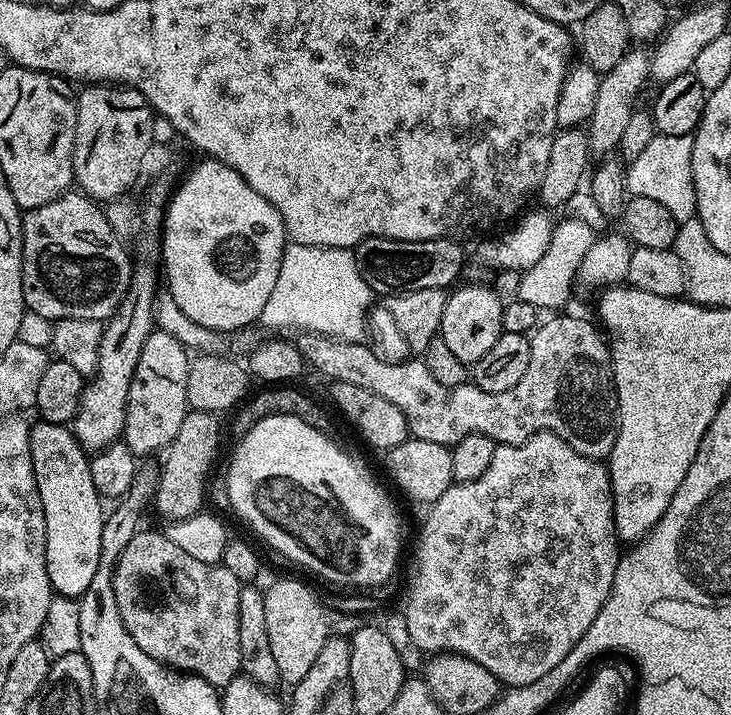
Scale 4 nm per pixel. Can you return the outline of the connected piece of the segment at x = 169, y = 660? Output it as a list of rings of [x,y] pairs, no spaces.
[[[141,530],[136,533],[134,538],[130,538],[129,544],[122,550],[116,568],[112,571],[112,581],[114,582],[114,598],[118,602],[118,614],[126,626],[130,638],[134,638],[134,642],[138,642],[138,646],[142,650],[146,650],[146,654],[150,654],[150,658],[154,658],[159,664],[167,664],[177,672],[190,672],[193,676],[200,676],[218,690],[225,688],[235,676],[241,675],[240,655],[238,654],[238,594],[242,587],[242,581],[234,578],[234,574],[230,574],[230,570],[226,570],[223,563],[198,562],[198,558],[190,558],[190,554],[186,554],[186,550],[182,550],[182,546],[174,546],[174,542],[170,542],[170,538],[163,531]]]

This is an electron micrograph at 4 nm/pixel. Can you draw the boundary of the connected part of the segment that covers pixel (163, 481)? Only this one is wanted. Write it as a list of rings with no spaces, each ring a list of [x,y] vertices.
[[[188,411],[178,434],[174,434],[172,443],[163,453],[164,469],[161,467],[158,472],[154,508],[156,504],[157,514],[165,516],[165,521],[185,520],[205,507],[204,483],[220,448],[220,424],[216,420],[219,419],[211,412]]]

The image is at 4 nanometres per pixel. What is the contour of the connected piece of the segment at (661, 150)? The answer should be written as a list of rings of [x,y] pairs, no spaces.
[[[657,133],[643,152],[627,165],[625,180],[631,197],[651,198],[674,215],[676,222],[695,217],[696,195],[693,192],[693,135],[662,135]]]

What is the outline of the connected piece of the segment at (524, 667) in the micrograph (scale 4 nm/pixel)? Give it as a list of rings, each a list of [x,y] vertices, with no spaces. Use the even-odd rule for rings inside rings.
[[[535,432],[521,444],[497,444],[490,466],[486,466],[482,478],[470,482],[452,483],[427,509],[428,517],[420,528],[420,537],[416,540],[416,565],[412,568],[412,577],[408,580],[408,597],[404,600],[402,611],[406,618],[406,630],[410,630],[412,643],[425,654],[455,654],[465,656],[490,670],[501,685],[521,688],[542,674],[554,670],[570,650],[590,630],[590,622],[598,618],[598,610],[610,598],[614,586],[614,574],[622,555],[622,544],[616,535],[614,526],[614,502],[612,501],[612,483],[607,463],[592,460],[578,454],[558,434],[553,432]]]

